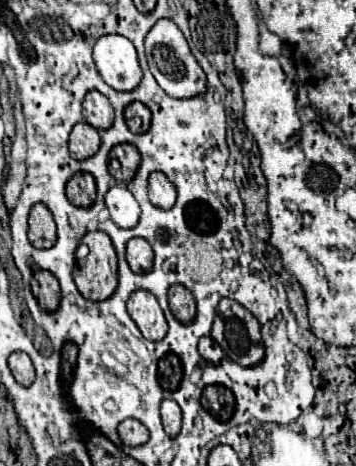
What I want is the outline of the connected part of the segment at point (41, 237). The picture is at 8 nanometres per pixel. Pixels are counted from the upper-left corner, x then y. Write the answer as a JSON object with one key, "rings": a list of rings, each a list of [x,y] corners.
{"rings":[[[34,205],[30,211],[28,239],[38,249],[50,249],[56,243],[56,223],[52,213],[44,205]]]}

